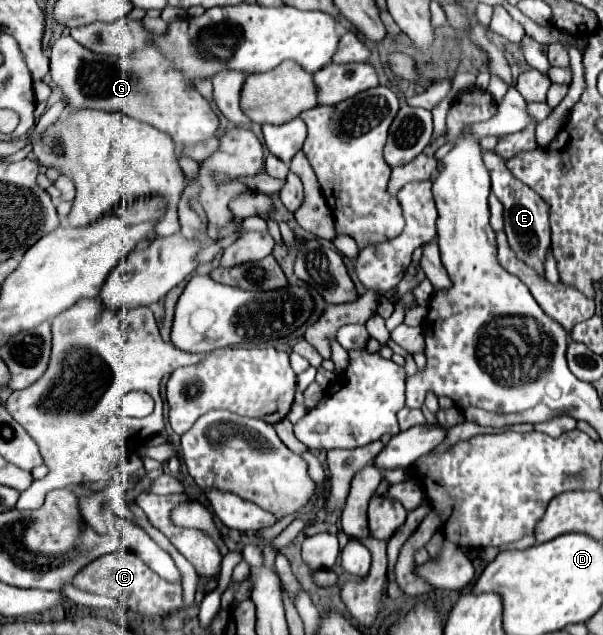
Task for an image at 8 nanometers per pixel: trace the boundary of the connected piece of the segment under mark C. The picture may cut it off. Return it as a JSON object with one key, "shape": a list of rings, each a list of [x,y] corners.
{"shape":[[[124,548],[104,554],[88,566],[84,566],[84,570],[72,578],[72,584],[84,592],[118,598],[132,612],[138,612],[142,616],[166,616],[174,610],[180,610],[182,606],[182,586],[168,584],[166,580],[156,576],[156,572],[152,572],[148,566],[144,566],[144,562],[138,556]]]}

